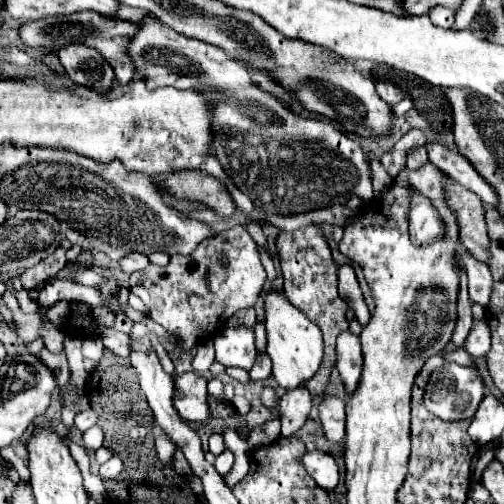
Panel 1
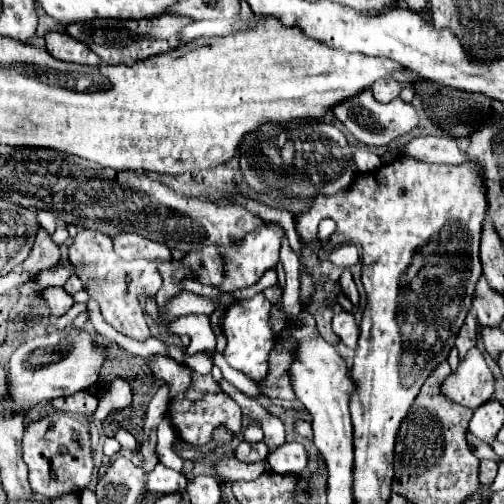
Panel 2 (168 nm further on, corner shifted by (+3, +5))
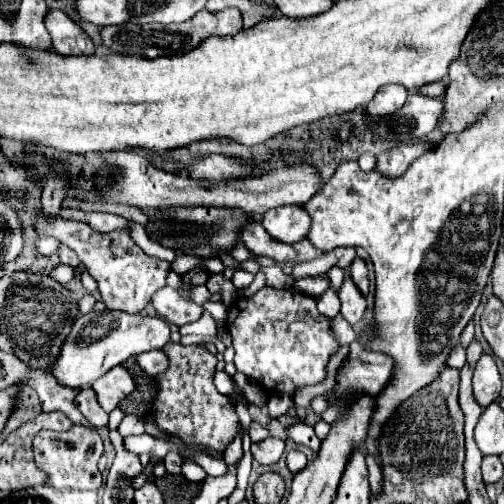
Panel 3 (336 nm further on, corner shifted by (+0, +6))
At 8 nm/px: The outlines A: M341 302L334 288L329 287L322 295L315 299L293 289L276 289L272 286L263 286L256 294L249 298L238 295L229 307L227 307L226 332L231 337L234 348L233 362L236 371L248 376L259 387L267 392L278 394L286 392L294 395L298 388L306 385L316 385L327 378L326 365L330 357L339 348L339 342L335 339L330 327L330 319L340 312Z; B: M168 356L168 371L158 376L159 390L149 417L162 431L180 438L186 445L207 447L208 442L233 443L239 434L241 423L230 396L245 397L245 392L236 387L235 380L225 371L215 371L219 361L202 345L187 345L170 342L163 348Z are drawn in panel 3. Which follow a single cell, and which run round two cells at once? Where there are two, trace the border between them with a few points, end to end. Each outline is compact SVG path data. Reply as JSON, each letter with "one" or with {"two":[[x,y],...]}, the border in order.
{"A":{"two":[[314,299],[316,309],[329,319]]},"B":{"two":[[215,371],[212,377],[215,389],[229,396]]}}

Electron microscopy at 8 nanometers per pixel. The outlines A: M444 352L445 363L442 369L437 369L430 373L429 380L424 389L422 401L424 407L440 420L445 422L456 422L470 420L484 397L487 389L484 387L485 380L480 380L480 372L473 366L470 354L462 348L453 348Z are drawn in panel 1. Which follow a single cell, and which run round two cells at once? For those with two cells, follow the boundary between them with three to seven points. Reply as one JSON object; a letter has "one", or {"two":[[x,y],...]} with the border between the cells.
{"A":{"two":[[445,362],[455,361],[461,365],[464,364],[471,367]]}}

